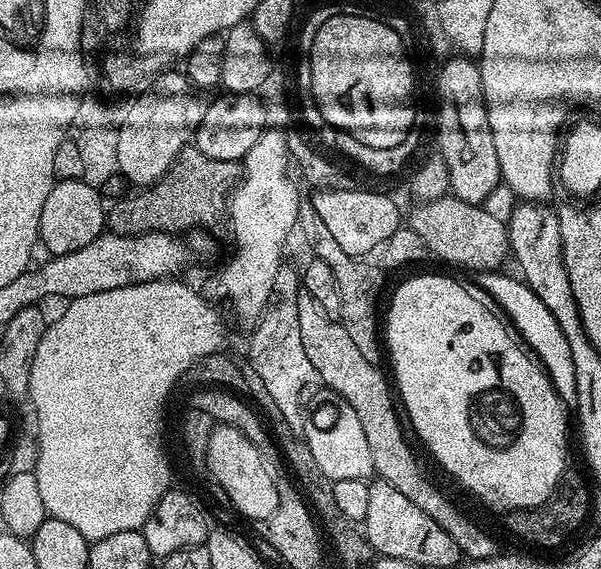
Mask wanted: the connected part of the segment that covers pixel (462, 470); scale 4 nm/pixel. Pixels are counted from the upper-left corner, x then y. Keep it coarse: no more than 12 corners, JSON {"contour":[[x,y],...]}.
{"contour":[[407,278],[383,345],[430,455],[500,515],[567,472],[567,408],[488,295]]}

